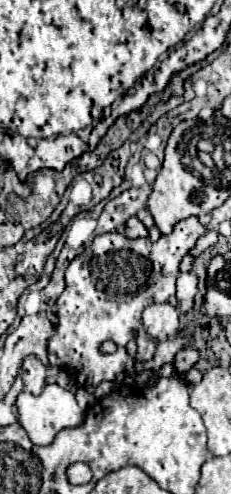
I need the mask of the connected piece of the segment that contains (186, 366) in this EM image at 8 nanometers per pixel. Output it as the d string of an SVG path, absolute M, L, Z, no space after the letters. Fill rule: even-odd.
M184 348L176 354L174 358L174 366L180 374L186 374L188 370L192 370L196 366L196 362L200 360L200 352L196 348Z

